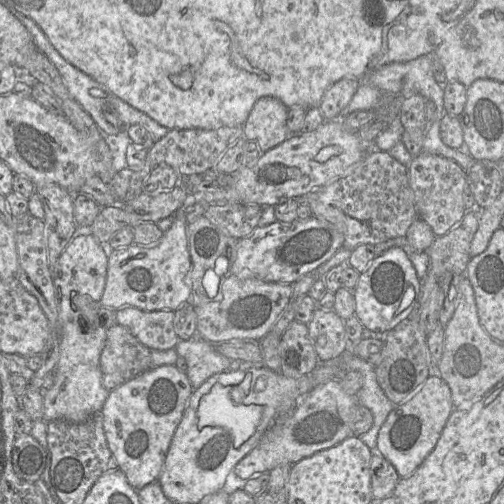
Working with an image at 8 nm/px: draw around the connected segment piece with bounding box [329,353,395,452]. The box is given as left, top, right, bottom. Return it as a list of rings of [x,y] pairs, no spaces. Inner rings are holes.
[[[344,353],[338,358],[329,360],[338,362],[344,369],[358,371],[363,376],[363,385],[356,394],[358,403],[368,408],[373,415],[373,425],[368,432],[359,438],[374,452],[377,451],[378,433],[385,422],[388,414],[394,409],[395,404],[391,402],[376,378],[375,367],[362,358],[350,353]]]

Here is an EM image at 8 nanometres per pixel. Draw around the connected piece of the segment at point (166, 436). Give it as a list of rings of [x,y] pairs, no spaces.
[[[175,365],[155,366],[109,391],[99,412],[105,436],[118,468],[135,490],[157,481],[193,391],[187,374]]]

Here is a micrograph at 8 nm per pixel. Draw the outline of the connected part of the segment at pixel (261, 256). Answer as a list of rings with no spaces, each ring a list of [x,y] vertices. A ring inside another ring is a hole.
[[[313,215],[292,222],[275,221],[257,226],[248,236],[238,240],[231,273],[240,278],[293,284],[329,260],[343,247],[343,242],[343,234],[334,224]]]

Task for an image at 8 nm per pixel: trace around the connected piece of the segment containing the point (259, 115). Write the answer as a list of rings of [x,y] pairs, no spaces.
[[[262,97],[253,105],[243,124],[243,138],[258,144],[266,152],[290,135],[287,127],[288,107],[273,97]]]

